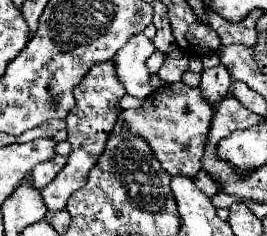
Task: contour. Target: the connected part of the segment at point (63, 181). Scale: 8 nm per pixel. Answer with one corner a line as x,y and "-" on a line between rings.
106,60
106,62
100,62
100,64
92,66
92,70
74,88
76,106
72,108
72,112
66,118
66,122
68,122
68,142
72,144
72,154
68,156
68,162
62,168
62,172
42,190
44,204
50,212
64,210
68,198
78,188
82,188
84,182
88,182
88,172
94,168
100,154
104,152
104,144
108,140
108,134
110,134
112,126
116,124
118,114
122,112
120,100
122,100
124,94
126,94
126,90
124,90
124,86
122,86
122,82
116,74
114,60

